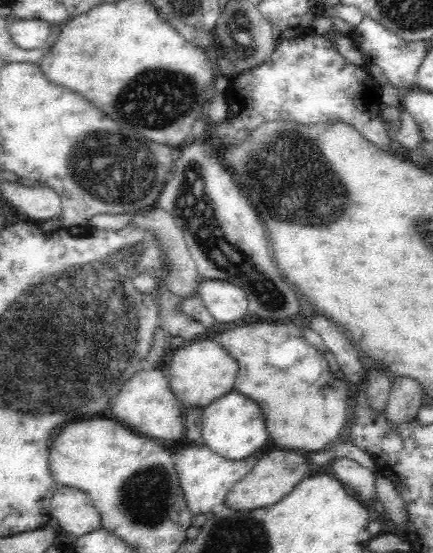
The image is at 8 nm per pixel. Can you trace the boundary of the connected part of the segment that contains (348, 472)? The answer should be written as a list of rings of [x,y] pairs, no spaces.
[[[347,457],[335,458],[333,473],[341,483],[349,485],[364,504],[373,503],[373,499],[378,498],[375,488],[376,472],[361,466],[355,460]]]

